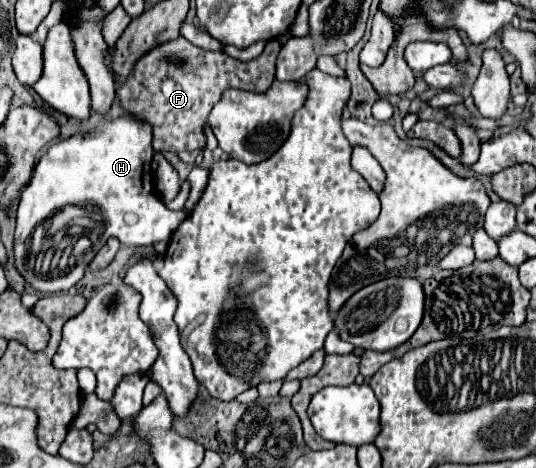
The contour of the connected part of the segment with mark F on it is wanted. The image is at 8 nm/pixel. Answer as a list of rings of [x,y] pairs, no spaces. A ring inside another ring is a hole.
[[[178,36],[176,40],[170,40],[146,52],[142,60],[134,64],[134,70],[126,78],[126,82],[122,82],[120,88],[116,88],[116,98],[126,112],[144,118],[152,124],[154,128],[152,146],[156,152],[204,150],[206,148],[204,124],[210,110],[220,100],[222,92],[226,88],[266,92],[274,82],[278,52],[280,44],[276,40],[270,40],[262,56],[250,62],[240,62],[224,52],[202,50],[186,42],[186,38]]]

